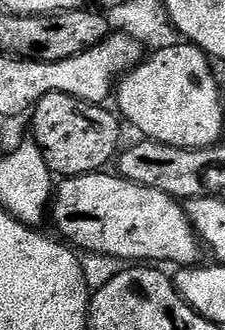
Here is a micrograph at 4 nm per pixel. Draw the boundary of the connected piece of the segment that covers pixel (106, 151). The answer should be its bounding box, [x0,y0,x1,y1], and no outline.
[31,94,122,179]

